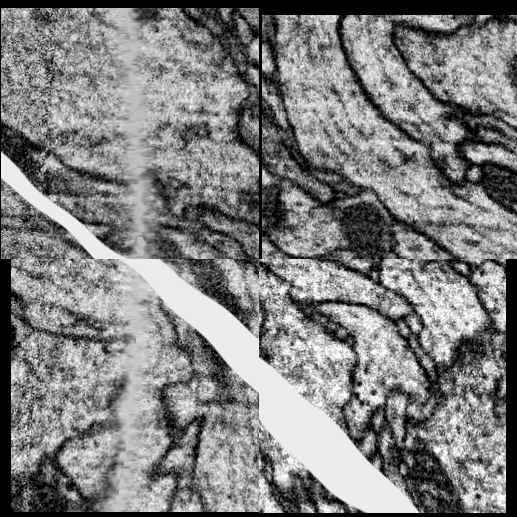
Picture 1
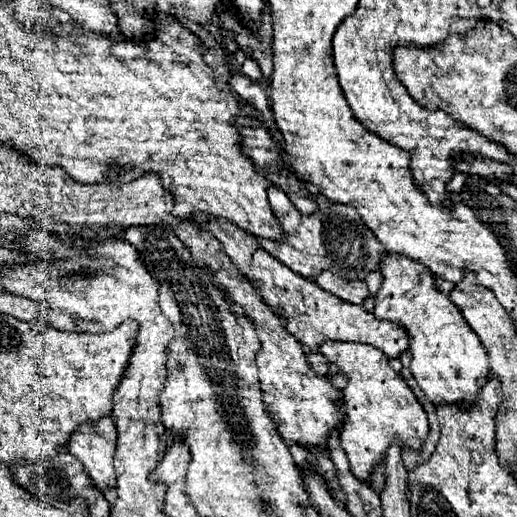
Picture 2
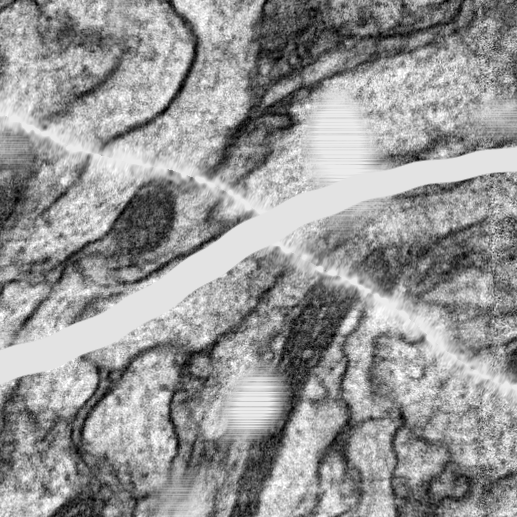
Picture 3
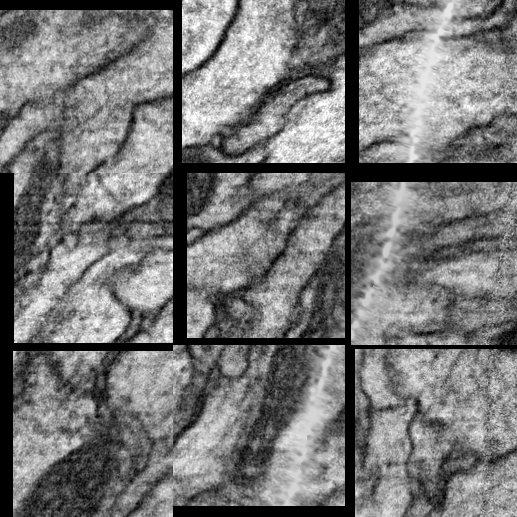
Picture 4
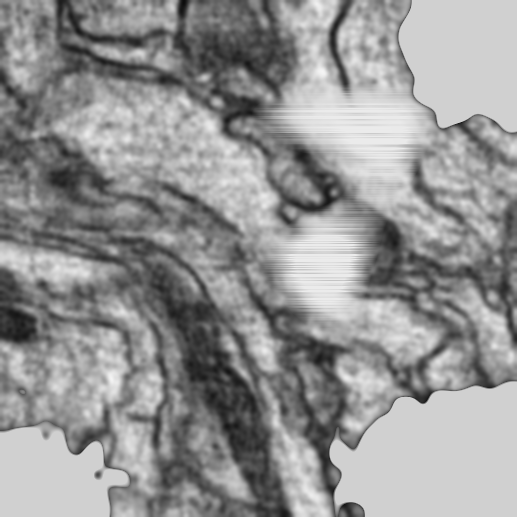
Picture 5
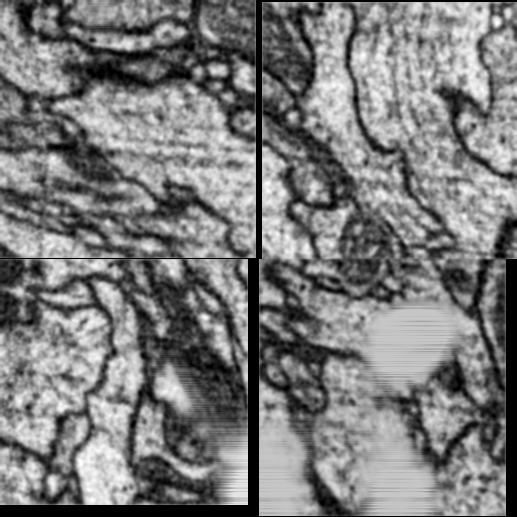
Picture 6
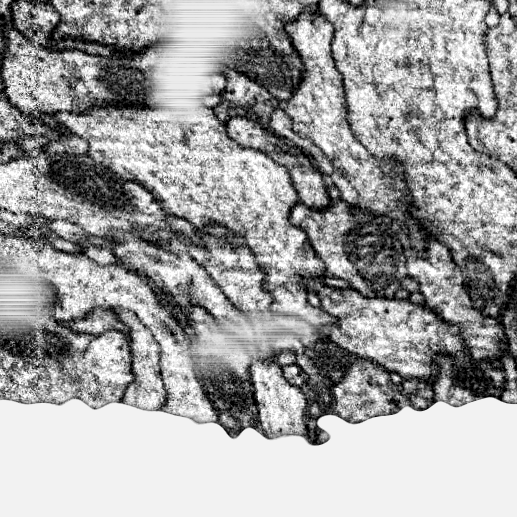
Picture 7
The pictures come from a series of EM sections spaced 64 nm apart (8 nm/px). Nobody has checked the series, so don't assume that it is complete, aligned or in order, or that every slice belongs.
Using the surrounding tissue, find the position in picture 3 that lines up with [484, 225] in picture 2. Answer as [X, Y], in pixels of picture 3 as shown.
[13, 217]

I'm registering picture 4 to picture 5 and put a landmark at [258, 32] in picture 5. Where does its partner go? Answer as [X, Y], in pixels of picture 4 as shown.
[309, 0]

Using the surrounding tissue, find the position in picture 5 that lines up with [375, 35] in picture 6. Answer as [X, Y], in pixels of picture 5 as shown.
[363, 23]

